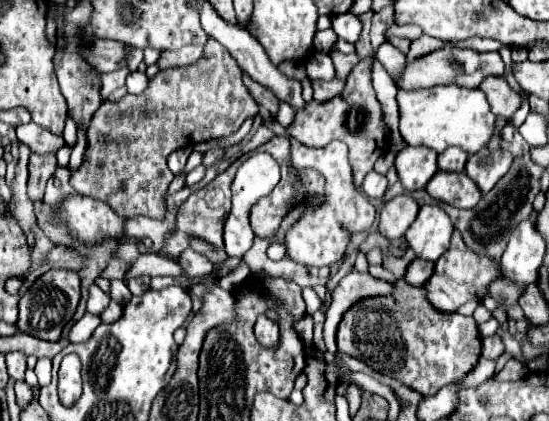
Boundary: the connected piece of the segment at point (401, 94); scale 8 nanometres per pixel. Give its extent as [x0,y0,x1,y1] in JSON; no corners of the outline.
[398,85,494,153]

